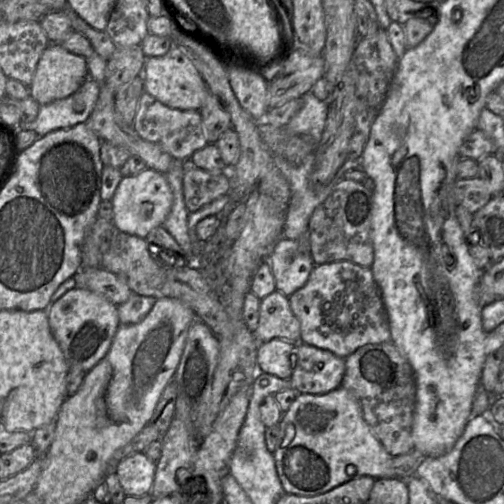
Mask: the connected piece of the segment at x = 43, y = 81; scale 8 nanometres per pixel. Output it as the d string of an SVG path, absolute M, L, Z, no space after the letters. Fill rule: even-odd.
M50 43L37 63L29 95L40 105L48 104L75 93L88 77L86 58L68 52L60 43Z

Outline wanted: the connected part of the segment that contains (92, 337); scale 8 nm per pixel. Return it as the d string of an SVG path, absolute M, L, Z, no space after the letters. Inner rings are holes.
M81 286L67 291L55 303L50 303L47 313L52 334L66 362L70 368L80 368L85 373L107 354L120 326L117 306Z

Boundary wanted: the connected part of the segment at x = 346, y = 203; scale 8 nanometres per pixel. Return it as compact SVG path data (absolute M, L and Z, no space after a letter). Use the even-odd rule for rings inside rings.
M341 179L326 200L311 215L308 225L310 255L315 265L336 261L350 261L370 268L374 259L370 235L372 192L361 183Z

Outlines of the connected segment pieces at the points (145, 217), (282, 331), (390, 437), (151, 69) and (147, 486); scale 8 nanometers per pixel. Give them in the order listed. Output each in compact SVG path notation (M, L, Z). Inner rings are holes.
M146 168L121 180L112 204L114 227L118 231L146 238L153 229L163 225L173 204L173 193L165 174Z
M273 291L261 299L259 322L254 333L259 343L280 338L294 343L300 341L300 322L293 314L287 296Z
M393 342L367 344L347 356L340 386L357 398L365 421L392 457L414 449L411 430L416 401L415 375L411 364Z
M176 46L163 56L146 58L142 71L144 91L165 106L199 111L207 97L207 86L191 60Z
M144 452L134 453L119 462L115 474L126 496L151 493L156 472L156 462Z

